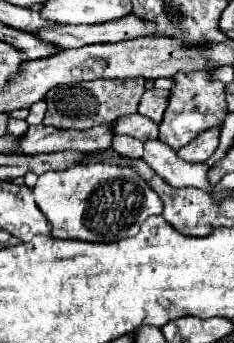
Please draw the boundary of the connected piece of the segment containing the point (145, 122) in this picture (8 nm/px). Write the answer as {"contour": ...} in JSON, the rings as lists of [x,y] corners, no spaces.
{"contour":[[[128,115],[128,117],[120,117],[116,121],[116,133],[122,135],[132,135],[140,141],[146,139],[158,139],[158,123],[154,123],[152,119],[144,117],[144,115]]]}

